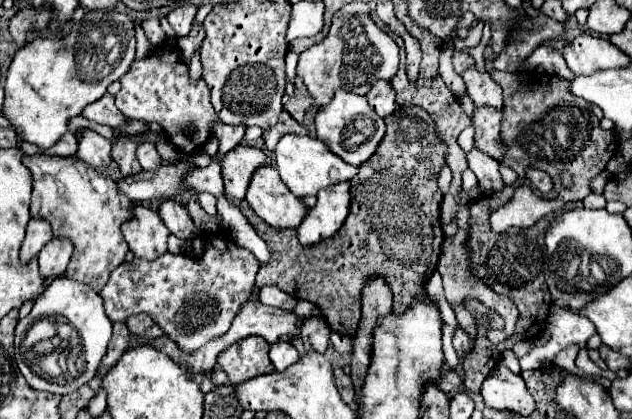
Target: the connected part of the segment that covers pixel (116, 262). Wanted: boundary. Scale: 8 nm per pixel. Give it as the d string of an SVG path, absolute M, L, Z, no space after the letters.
M45 153L37 155L25 155L23 165L33 173L35 183L33 183L33 199L31 199L31 217L47 219L53 225L53 235L55 237L67 237L73 243L73 255L67 265L67 277L79 283L87 283L93 287L93 291L101 291L111 275L113 269L117 269L121 263L125 263L125 255L129 251L125 237L121 235L121 225L123 221L133 219L133 209L135 201L127 199L121 191L117 191L117 185L113 179L105 177L101 171L89 167L87 163L79 161L77 157L49 157Z

